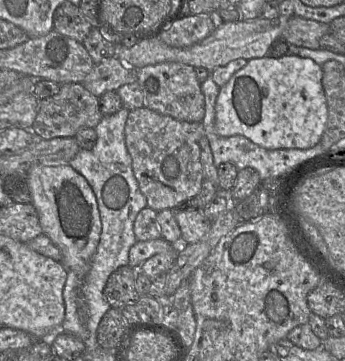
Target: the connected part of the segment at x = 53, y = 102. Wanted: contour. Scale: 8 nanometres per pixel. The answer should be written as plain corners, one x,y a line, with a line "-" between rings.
66,83
60,86
57,94
40,100
31,131
37,139
74,138
83,128
95,128
102,117
98,97
90,93
82,83

